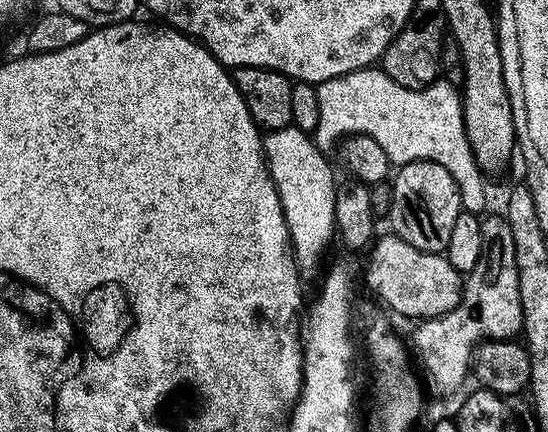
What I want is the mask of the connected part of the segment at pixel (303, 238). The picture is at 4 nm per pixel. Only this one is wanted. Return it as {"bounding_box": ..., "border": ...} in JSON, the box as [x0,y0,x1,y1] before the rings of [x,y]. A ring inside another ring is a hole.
{"bounding_box":[264,127,338,282],"border":[[[295,127],[265,132],[264,162],[276,185],[287,221],[288,237],[296,254],[296,269],[305,282],[315,282],[325,272],[324,260],[332,245],[332,236],[337,236],[336,186],[338,178],[332,174],[332,165],[327,161],[325,150],[316,146],[307,132]]]}

